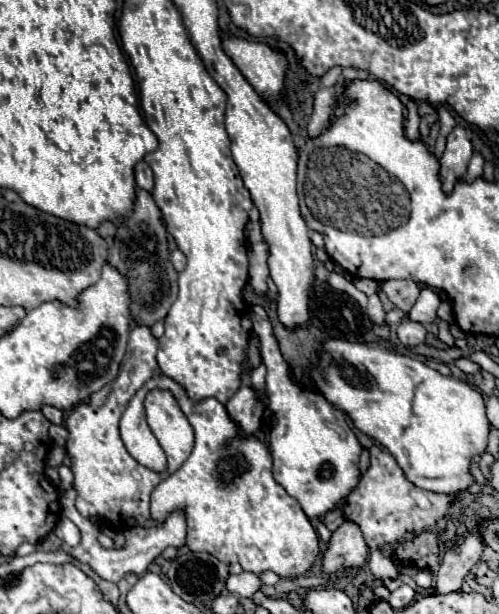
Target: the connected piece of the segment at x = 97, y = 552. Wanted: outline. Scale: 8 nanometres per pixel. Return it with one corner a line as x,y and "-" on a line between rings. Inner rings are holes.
74,489
66,491
62,497
60,497
61,514
62,516
70,519
82,533
82,543
72,547
70,553
82,561
82,563
88,563
102,579
106,581
112,581
112,583
118,583
124,575
128,573
134,573
134,575
144,575
150,567
150,563
154,563
154,559
166,549
166,547
182,547
184,545
184,537
186,537
186,521
182,517
182,513
172,513
166,523
162,525
156,525
156,527
134,527
134,529
128,529
124,533
126,541
124,541
124,547
120,549
104,549
100,543
98,543
98,527
84,519
78,509
75,506
76,497
74,497

